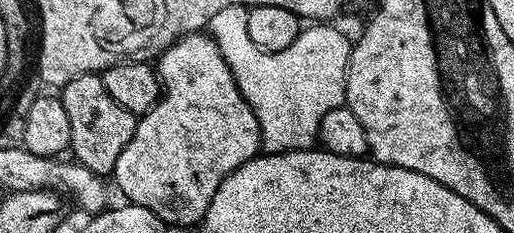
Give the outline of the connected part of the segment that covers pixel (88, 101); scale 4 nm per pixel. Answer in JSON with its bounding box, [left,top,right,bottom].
[61,72,137,177]

